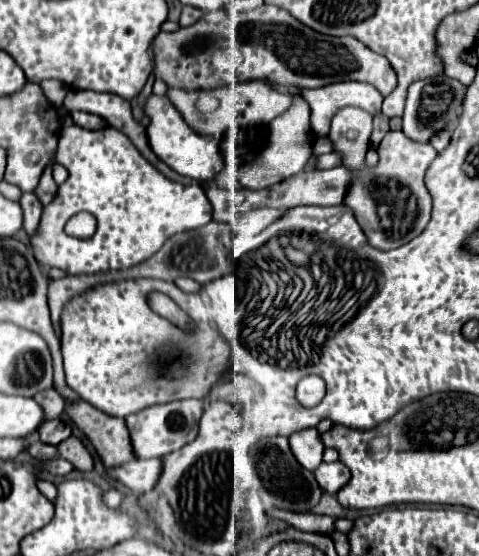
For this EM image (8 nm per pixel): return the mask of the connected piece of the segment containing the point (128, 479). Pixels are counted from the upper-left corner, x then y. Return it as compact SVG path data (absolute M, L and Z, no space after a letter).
M150 458L150 460L132 460L114 468L106 470L108 478L122 482L124 486L128 486L132 492L146 492L150 490L158 476L160 476L160 460L158 458Z

